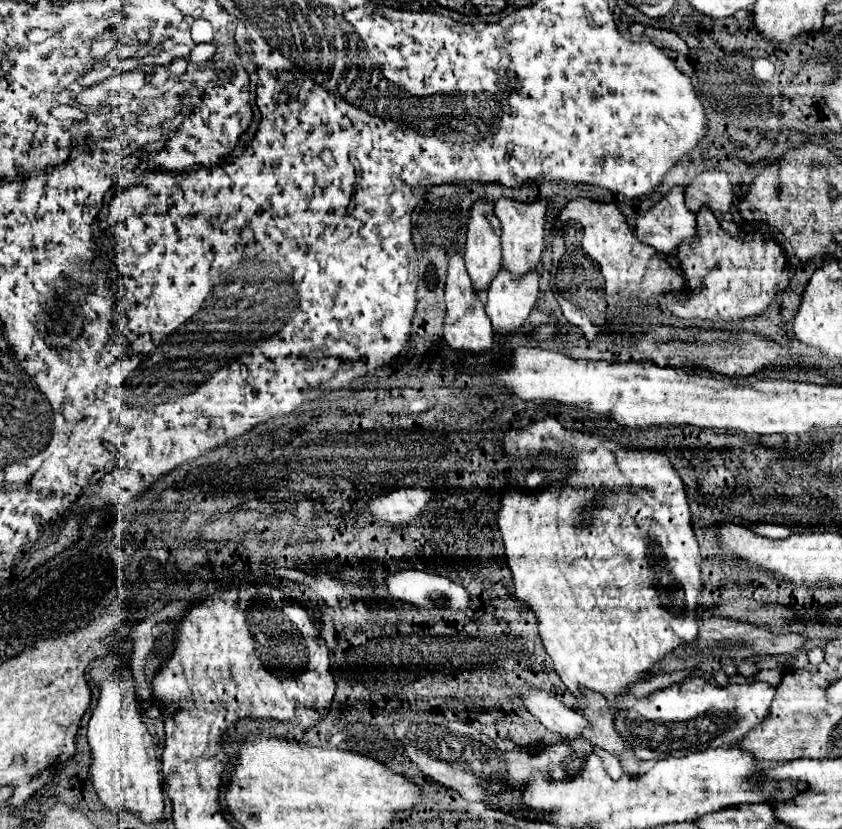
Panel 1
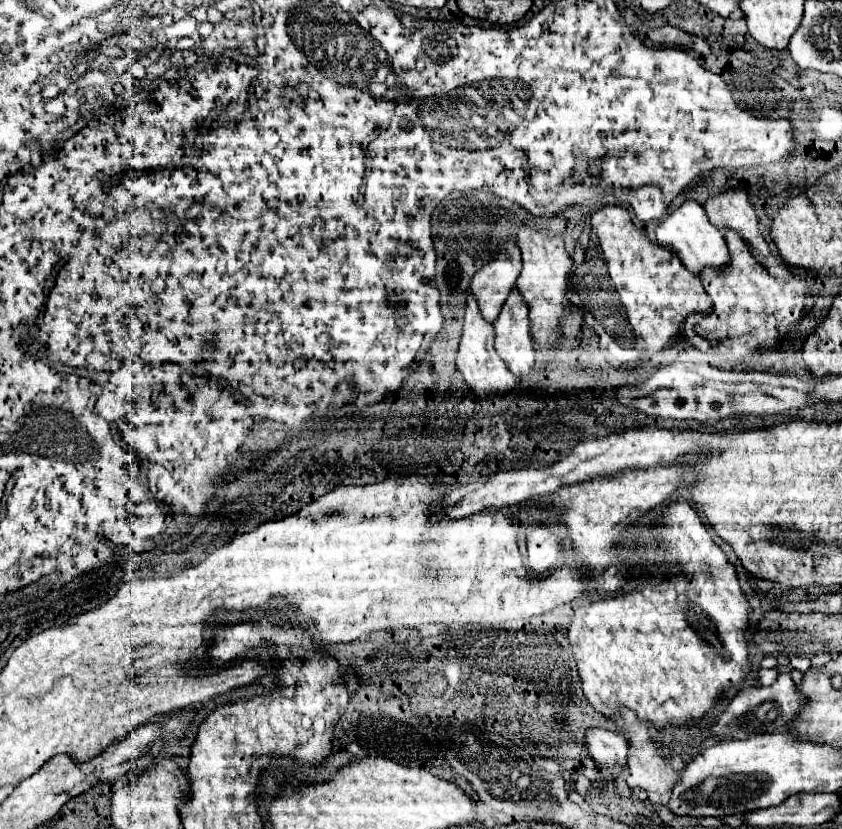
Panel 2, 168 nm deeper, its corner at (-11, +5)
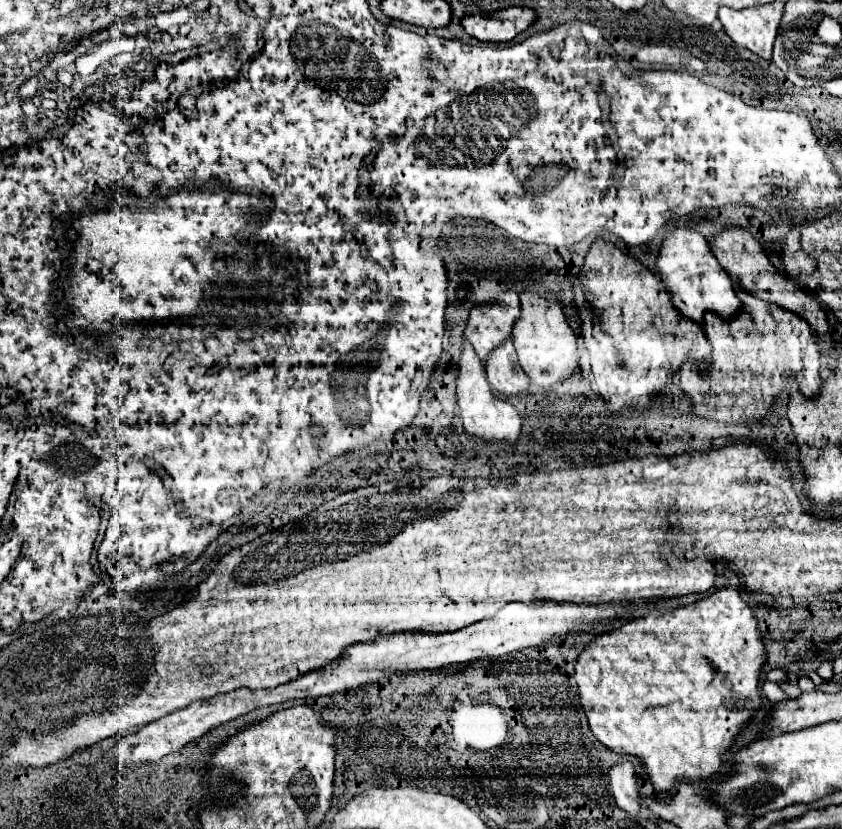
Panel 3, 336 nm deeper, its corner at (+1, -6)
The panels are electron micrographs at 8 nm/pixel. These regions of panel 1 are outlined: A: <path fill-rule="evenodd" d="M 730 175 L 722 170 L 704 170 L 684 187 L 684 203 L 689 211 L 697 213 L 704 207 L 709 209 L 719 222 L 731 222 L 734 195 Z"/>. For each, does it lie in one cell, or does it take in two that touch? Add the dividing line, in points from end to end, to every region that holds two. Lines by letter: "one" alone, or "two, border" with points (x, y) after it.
A: one

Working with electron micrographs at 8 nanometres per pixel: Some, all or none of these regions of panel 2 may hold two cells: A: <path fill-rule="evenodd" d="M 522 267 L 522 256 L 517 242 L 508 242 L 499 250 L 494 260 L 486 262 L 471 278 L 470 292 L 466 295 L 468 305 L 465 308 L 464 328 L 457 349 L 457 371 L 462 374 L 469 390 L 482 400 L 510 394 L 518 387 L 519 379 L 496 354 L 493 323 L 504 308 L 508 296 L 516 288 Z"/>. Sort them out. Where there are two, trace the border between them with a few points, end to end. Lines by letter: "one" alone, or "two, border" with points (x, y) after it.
A: two, border (470, 291), (477, 303), (479, 313), (487, 322), (492, 324)

